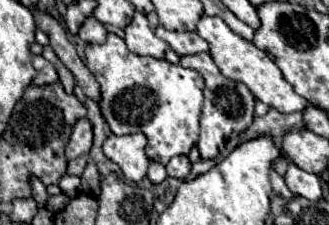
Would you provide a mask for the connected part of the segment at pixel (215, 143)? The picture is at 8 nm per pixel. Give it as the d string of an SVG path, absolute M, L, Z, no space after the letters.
M209 53L185 55L185 57L181 57L179 65L199 71L205 79L205 89L203 89L205 101L203 101L203 109L201 109L201 133L199 133L197 147L199 147L199 153L203 159L215 159L219 155L219 151L225 149L225 143L229 137L237 137L239 133L247 131L249 125L253 123L255 97L243 83L223 77Z

